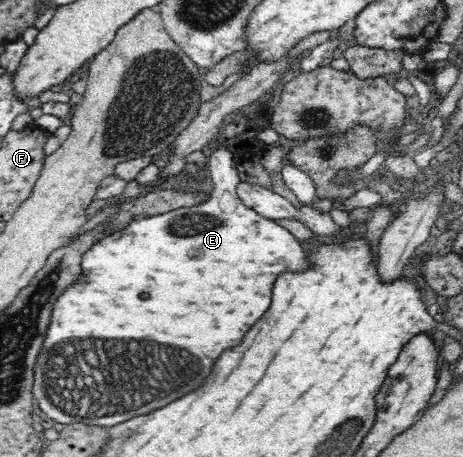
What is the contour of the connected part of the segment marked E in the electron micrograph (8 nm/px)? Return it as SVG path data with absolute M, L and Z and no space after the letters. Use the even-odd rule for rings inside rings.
M224 147L212 149L211 157L209 157L204 171L205 174L210 175L213 186L208 200L193 207L174 209L164 214L131 220L123 229L115 230L106 238L100 239L84 253L81 260L80 278L73 282L71 287L63 290L59 299L54 303L51 321L47 333L45 333L45 343L43 343L34 367L34 397L37 399L41 411L49 417L49 423L57 422L65 423L65 425L83 423L110 428L132 417L151 413L153 409L159 409L167 403L170 404L172 401L186 396L189 391L199 387L209 377L211 367L213 367L215 359L221 355L221 351L225 351L227 347L239 345L243 335L249 331L249 327L269 309L271 287L273 287L277 275L283 271L299 271L305 265L309 265L308 261L305 261L303 247L299 245L299 241L290 231L275 223L275 220L267 219L255 210L249 209L241 201L235 191L237 184L241 183L236 164L237 161L233 158L233 154ZM185 351L189 351L197 357L201 355L201 369L185 369L185 365L191 361L191 355L185 355Z

